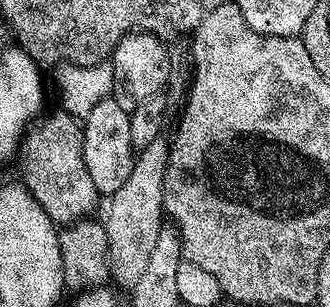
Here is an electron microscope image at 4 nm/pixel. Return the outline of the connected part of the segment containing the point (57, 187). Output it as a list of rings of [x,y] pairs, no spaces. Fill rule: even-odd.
[[[68,114],[60,115],[49,117],[39,129],[36,127],[26,137],[25,143],[17,156],[17,165],[19,164],[20,170],[23,171],[21,183],[29,190],[29,194],[33,194],[33,198],[37,198],[41,210],[45,210],[45,214],[49,214],[49,218],[57,226],[68,226],[78,223],[79,220],[94,217],[96,215],[95,207],[99,203],[101,204],[101,197],[97,186],[93,186],[93,178],[89,174],[89,166],[85,166],[83,125],[74,116]]]

